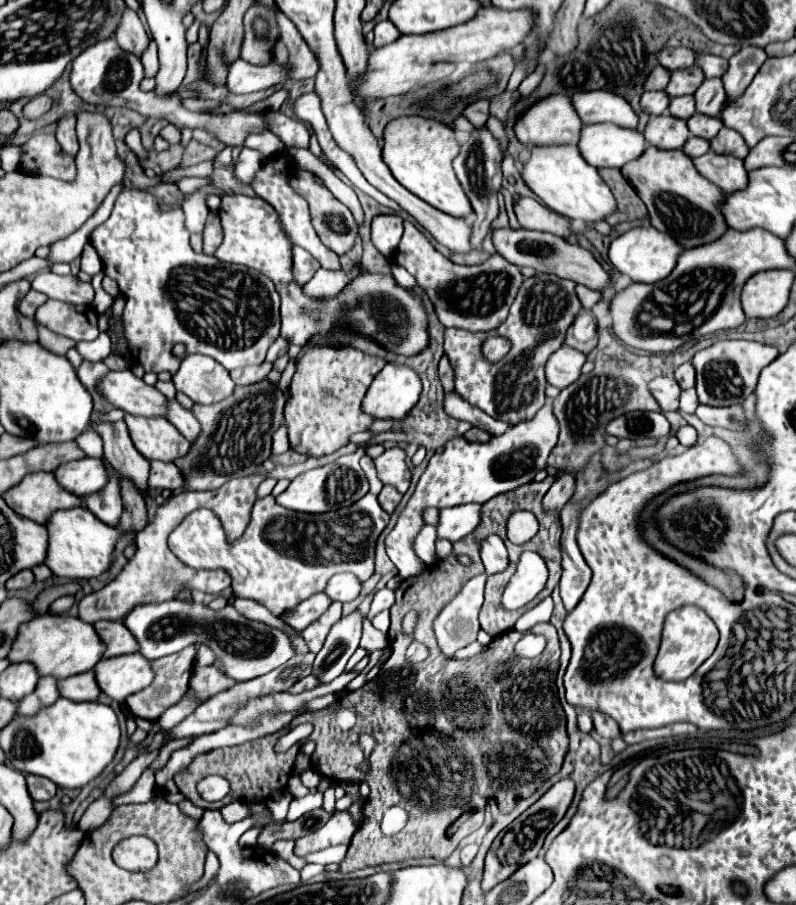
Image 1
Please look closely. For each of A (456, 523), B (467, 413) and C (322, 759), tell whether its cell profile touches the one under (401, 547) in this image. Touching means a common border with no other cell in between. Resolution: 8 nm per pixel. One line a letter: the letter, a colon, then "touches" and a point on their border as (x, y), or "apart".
A: touches (462, 504)
B: touches (501, 433)
C: touches (507, 491)

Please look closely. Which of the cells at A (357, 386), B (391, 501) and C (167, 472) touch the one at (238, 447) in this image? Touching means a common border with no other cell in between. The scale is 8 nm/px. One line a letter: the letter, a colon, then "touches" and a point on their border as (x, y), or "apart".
A: touches (283, 415)
B: apart
C: touches (182, 474)

